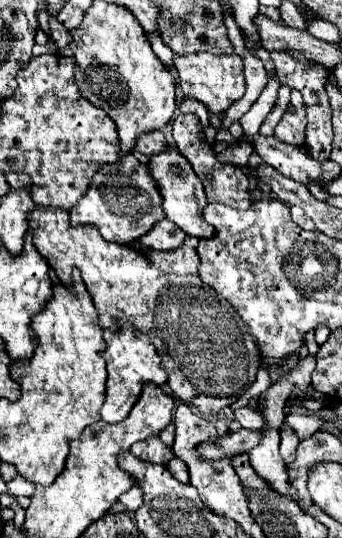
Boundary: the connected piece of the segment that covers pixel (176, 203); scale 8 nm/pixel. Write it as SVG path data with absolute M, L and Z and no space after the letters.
M168 145L162 153L150 157L148 169L150 169L150 175L154 177L154 181L158 185L158 191L162 193L162 209L164 209L166 217L170 221L174 221L186 235L212 237L214 229L204 219L200 219L200 211L206 207L208 201L206 201L206 195L204 195L202 181L194 173L190 161L186 161L182 157L182 153L178 153L178 149L172 149Z

